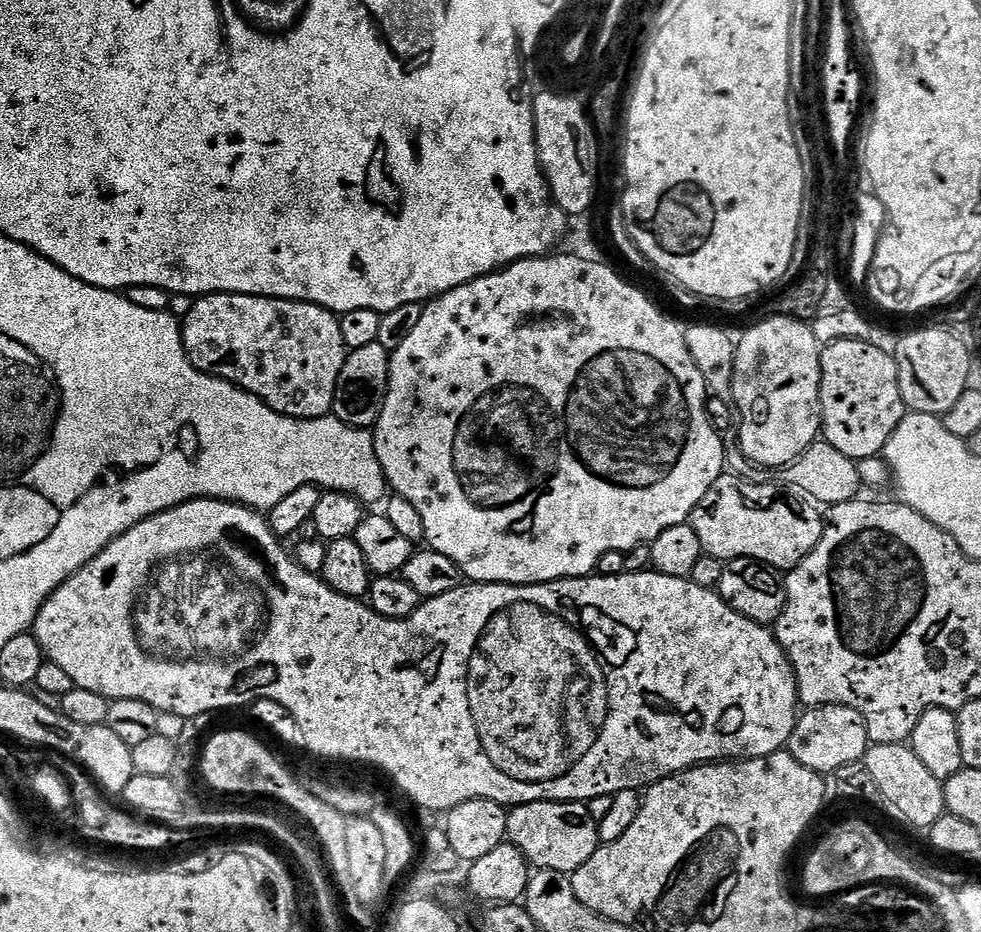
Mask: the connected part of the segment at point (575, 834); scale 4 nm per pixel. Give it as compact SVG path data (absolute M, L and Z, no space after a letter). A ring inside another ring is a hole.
M539 800L515 805L508 812L507 839L515 848L522 850L529 865L569 874L578 871L602 843L600 825L592 816L588 804L563 800Z

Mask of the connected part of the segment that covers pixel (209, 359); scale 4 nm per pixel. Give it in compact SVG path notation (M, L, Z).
M220 292L217 296L202 296L195 301L196 304L188 312L188 317L182 320L182 337L184 339L183 355L188 357L188 362L196 367L205 376L215 376L228 384L234 384L243 392L256 396L268 408L273 408L278 414L289 416L295 420L316 420L319 416L329 415L334 402L336 380L342 374L342 366L346 359L346 349L342 342L342 330L337 313L328 312L316 304L302 304L297 300L267 300L264 296L231 296Z

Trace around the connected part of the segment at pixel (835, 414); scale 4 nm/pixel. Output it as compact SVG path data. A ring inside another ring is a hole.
M838 340L821 347L820 369L820 422L823 439L830 446L834 446L838 454L846 454L846 458L851 460L879 457L906 415L895 355L884 353L882 348L866 341Z

